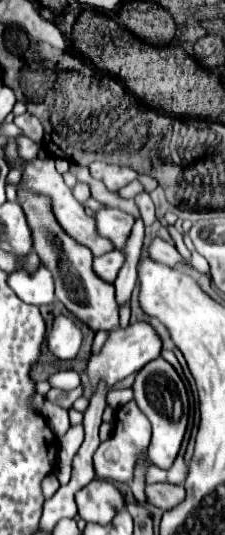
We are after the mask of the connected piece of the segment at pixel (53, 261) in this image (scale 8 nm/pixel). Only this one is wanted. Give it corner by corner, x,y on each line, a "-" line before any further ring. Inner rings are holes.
17,184
17,202
25,212
25,218
31,228
31,238
33,238
33,250
39,254
41,262
45,268
51,272
55,280
55,296
57,300
83,324
93,328
95,332
99,330
113,330
119,326
119,306
115,302
115,288
113,284
107,284
105,280
99,280
95,276
95,270
91,268
93,264
93,254
87,250
83,244
67,236
63,228
59,228
55,216
51,216
51,200
47,196
19,196
19,188
23,184

